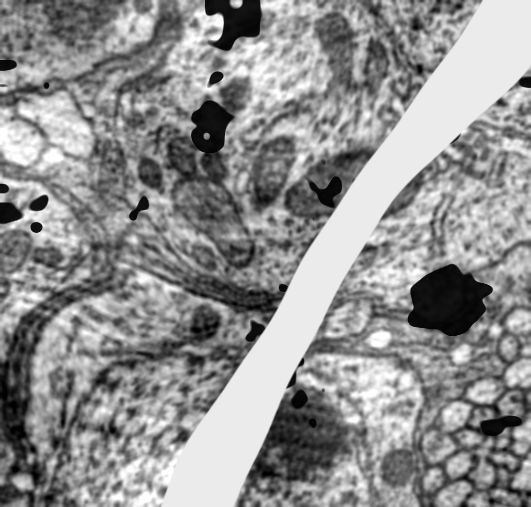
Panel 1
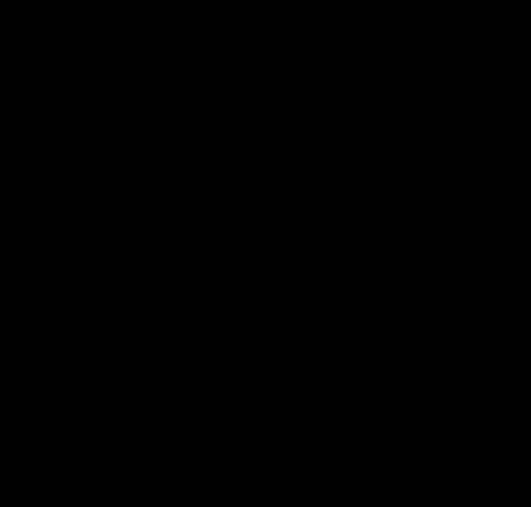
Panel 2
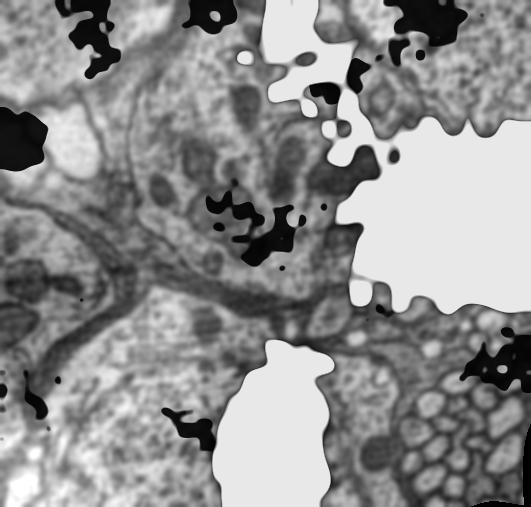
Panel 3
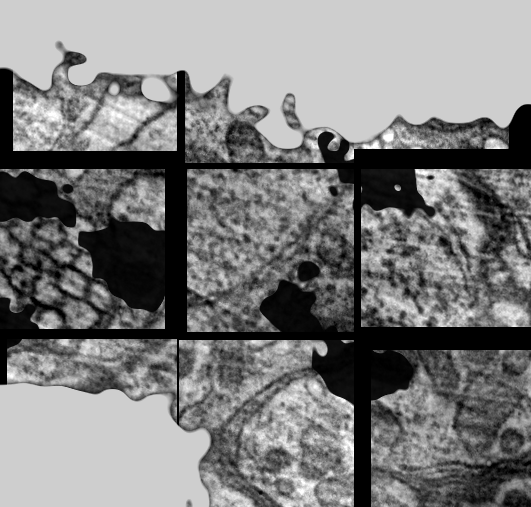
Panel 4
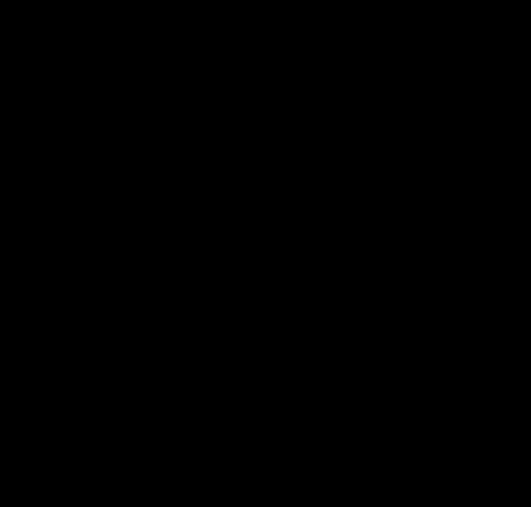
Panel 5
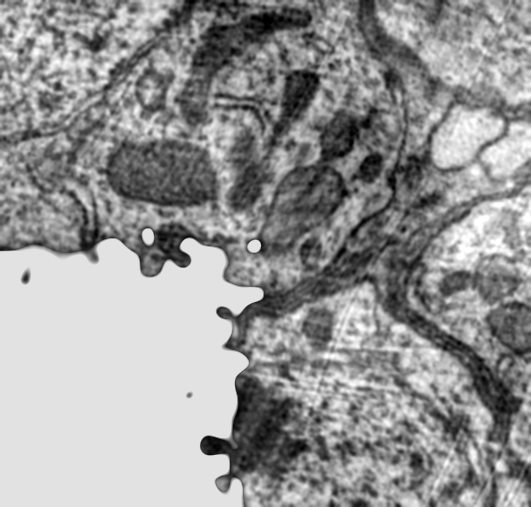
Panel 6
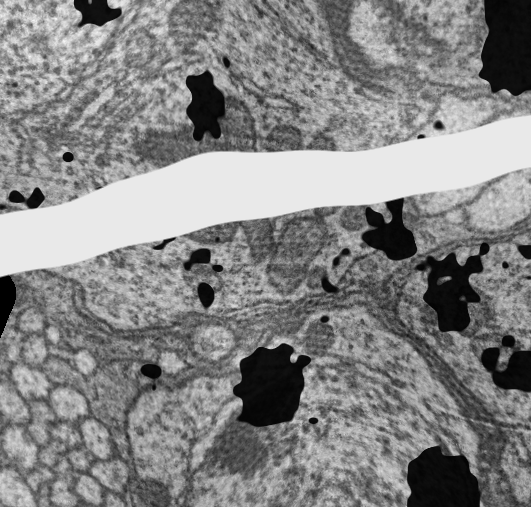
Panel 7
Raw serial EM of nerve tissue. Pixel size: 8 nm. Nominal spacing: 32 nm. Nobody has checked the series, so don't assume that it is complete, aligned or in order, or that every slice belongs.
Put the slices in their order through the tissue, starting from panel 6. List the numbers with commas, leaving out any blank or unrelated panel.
6, 3, 1, 4, 7

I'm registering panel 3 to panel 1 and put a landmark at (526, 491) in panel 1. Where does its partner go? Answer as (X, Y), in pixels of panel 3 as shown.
(498, 474)

